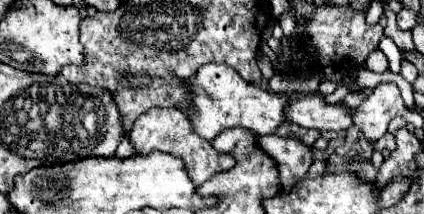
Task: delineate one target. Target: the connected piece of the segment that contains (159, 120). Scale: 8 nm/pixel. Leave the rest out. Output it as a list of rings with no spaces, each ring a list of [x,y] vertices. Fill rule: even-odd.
[[[154,107],[148,113],[140,115],[134,121],[134,127],[128,133],[128,139],[130,139],[130,143],[132,143],[132,147],[136,149],[138,155],[148,155],[152,151],[162,151],[162,153],[170,153],[170,155],[180,157],[186,163],[186,173],[196,187],[200,187],[202,183],[206,183],[214,175],[222,173],[224,169],[228,171],[228,169],[234,167],[234,159],[230,155],[224,155],[224,165],[222,165],[222,155],[206,139],[202,139],[194,133],[186,113],[176,109],[176,107],[170,107],[170,109]]]

